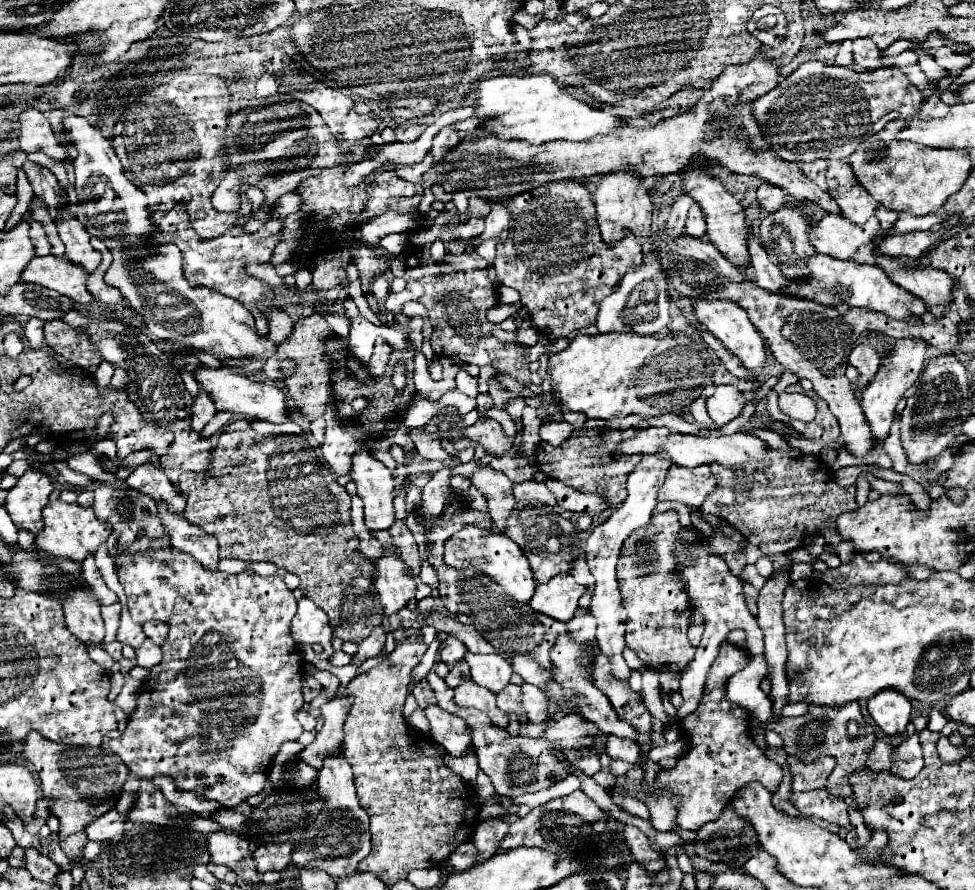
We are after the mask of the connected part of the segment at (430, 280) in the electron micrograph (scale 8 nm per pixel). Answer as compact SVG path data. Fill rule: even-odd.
M466 252L460 255L449 253L449 256L451 261L446 263L445 273L427 264L406 268L404 277L409 277L408 284L403 292L387 296L385 302L387 312L401 314L401 306L408 301L423 304L433 324L431 348L437 358L445 356L457 360L459 364L493 366L499 374L509 374L509 376L517 376L517 368L527 370L529 360L517 356L517 350L521 346L505 344L491 334L491 328L495 328L495 324L487 320L487 310L497 306L499 298L497 298L497 288L485 276L487 261L480 257L476 259ZM410 282L416 282L417 285L412 285Z

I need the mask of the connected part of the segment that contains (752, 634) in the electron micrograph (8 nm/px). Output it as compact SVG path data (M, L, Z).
M703 544L703 556L691 556L691 560L693 560L693 564L679 568L679 572L675 572L675 576L679 576L679 580L683 580L685 590L687 590L685 594L689 596L691 606L705 616L705 632L703 632L703 638L701 638L701 644L697 646L693 662L681 672L679 694L683 696L683 704L677 708L679 718L691 714L697 708L697 704L701 700L701 694L703 694L705 678L709 674L709 668L711 668L713 660L717 658L717 648L733 628L745 630L747 646L751 646L752 656L764 654L763 632L757 624L757 618L751 616L751 612L745 604L743 582L737 576L731 574L725 558L719 556L719 554L711 554L709 544Z

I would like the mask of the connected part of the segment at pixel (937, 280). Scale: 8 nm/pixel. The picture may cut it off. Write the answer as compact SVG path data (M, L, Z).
M877 250L873 254L877 266L881 266L895 284L923 300L929 314L933 314L935 318L943 318L949 314L953 302L953 278L945 270L933 268L913 270L907 266L899 266L895 258L883 256Z

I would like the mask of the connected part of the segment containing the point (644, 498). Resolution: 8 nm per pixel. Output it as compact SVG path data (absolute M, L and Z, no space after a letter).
M641 454L641 462L637 464L637 468L629 474L629 480L627 480L627 500L613 512L613 516L595 526L593 532L587 536L587 542L585 542L585 556L587 556L587 564L589 564L589 570L591 574L595 576L595 588L593 588L593 598L591 598L591 612L593 616L597 618L597 624L599 624L599 646L601 650L609 656L611 664L613 664L613 676L615 678L621 678L621 680L627 680L629 678L629 672L631 668L625 664L621 652L625 648L625 634L621 634L623 630L623 622L627 618L623 606L621 606L621 596L619 596L619 586L617 586L617 578L615 578L615 566L617 566L617 560L619 560L619 550L621 550L621 544L623 540L637 528L645 526L649 520L651 520L651 514L653 514L653 508L657 504L657 490L661 488L663 480L665 480L665 474L671 466L671 460L665 460L661 456L647 456L647 454Z

